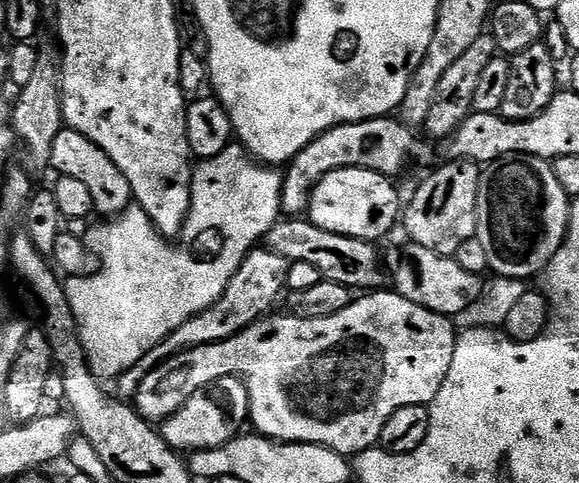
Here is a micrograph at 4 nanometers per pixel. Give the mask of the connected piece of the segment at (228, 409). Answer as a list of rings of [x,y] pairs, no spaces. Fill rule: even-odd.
[[[235,376],[219,378],[214,380],[214,384],[206,384],[206,388],[194,392],[194,396],[190,396],[190,400],[186,400],[178,412],[164,419],[159,432],[166,444],[173,446],[177,452],[209,450],[237,437],[245,429],[249,418],[247,386]]]

